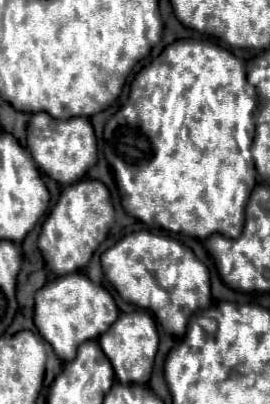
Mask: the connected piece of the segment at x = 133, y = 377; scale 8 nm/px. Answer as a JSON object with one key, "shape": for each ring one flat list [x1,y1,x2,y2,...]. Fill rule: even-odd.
{"shape":[[129,312,121,314,117,322,99,338,99,346,105,350,105,356,113,362,115,376,121,384,147,384,151,378,153,360,157,354,157,324,149,312]]}

